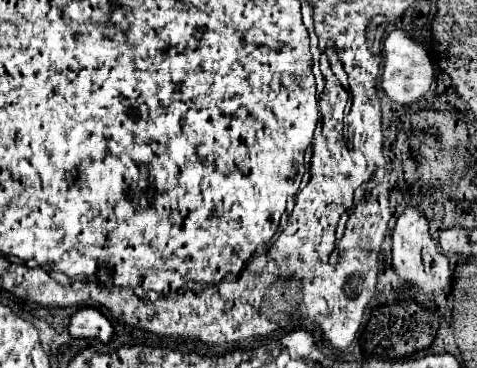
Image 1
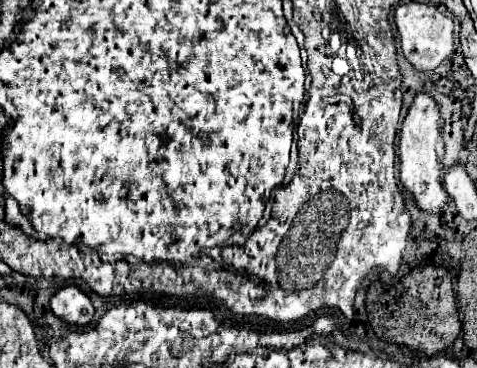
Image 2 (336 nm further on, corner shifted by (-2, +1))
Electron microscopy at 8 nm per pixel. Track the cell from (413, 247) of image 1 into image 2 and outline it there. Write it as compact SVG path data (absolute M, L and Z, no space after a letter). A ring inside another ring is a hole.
M425 91L415 93L415 99L403 121L401 143L399 143L401 183L409 193L413 193L413 197L417 199L417 205L421 209L433 211L433 213L441 213L441 207L445 207L445 203L447 203L447 193L445 193L443 177L441 177L445 143L443 143L439 119L441 119L441 107L435 103L435 99Z

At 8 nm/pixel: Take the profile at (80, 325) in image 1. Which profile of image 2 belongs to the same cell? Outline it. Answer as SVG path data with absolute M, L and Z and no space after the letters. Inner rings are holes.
M75 285L61 287L51 299L49 299L51 311L73 325L87 325L93 319L93 303L91 299Z

